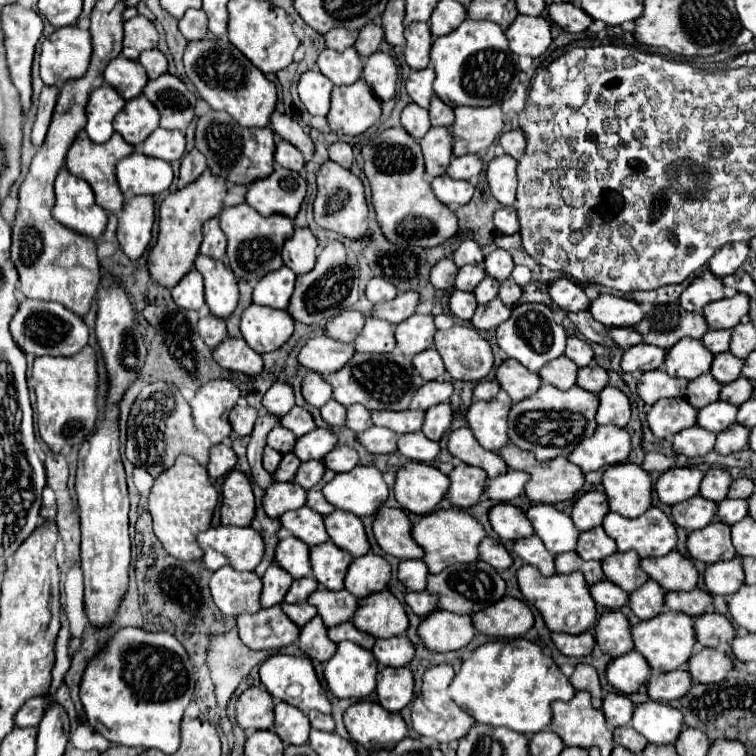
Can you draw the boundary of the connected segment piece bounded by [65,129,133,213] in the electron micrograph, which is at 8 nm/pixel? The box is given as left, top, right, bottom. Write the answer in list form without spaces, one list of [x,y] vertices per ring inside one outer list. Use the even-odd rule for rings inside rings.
[[[81,129],[77,133],[77,139],[73,141],[69,153],[67,153],[67,165],[65,167],[71,171],[71,175],[81,177],[81,179],[85,179],[91,185],[91,189],[95,193],[95,201],[97,201],[99,207],[103,207],[105,211],[115,213],[115,211],[123,209],[123,195],[121,195],[121,189],[119,189],[117,179],[115,179],[115,163],[119,159],[131,155],[131,153],[133,153],[133,147],[125,139],[121,139],[117,133],[113,133],[113,137],[107,143],[97,145]]]

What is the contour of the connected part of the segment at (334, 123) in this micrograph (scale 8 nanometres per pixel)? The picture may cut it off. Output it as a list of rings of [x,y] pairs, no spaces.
[[[363,79],[347,87],[333,87],[327,121],[331,131],[343,135],[361,135],[381,117],[381,101],[371,95]]]

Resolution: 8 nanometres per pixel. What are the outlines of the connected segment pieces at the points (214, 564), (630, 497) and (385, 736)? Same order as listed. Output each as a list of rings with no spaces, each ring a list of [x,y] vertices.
[[[225,525],[209,527],[207,531],[197,535],[197,543],[203,549],[201,561],[209,571],[217,571],[225,565],[233,567],[235,571],[253,571],[263,557],[263,539],[251,527],[225,527]]]
[[[619,463],[619,465],[607,467],[601,483],[609,499],[609,509],[623,517],[639,517],[651,507],[651,477],[635,463]]]
[[[359,701],[345,711],[345,727],[351,739],[367,751],[391,749],[407,737],[407,725],[399,713],[389,713],[379,703]]]

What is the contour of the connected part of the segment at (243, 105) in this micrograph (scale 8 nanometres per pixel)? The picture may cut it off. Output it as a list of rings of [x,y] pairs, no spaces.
[[[227,37],[189,41],[183,53],[185,75],[195,83],[199,95],[211,105],[211,109],[223,109],[233,115],[243,127],[267,127],[269,115],[275,109],[277,91],[275,85],[255,69]]]

